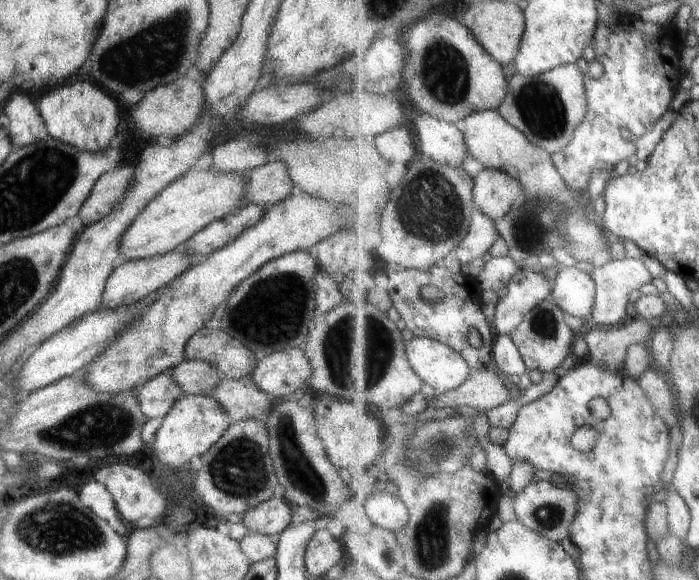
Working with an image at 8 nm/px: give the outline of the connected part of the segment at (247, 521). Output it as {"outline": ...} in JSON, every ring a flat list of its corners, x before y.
{"outline":[[272,497,245,512,243,524,250,532,259,532,263,535,280,534,288,528,290,518,292,518,292,512,288,502]]}

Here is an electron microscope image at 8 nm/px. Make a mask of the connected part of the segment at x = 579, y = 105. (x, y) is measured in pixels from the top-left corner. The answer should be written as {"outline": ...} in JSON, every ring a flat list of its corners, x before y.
{"outline":[[573,64,559,66,535,77,516,73,511,80,508,98,499,108,500,114,520,128,536,146,546,148,552,155,562,152,574,140,576,130,588,116,585,81,586,75]]}

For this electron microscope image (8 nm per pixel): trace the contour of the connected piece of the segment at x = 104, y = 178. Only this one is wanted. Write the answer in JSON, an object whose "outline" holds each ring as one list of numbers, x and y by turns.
{"outline":[[117,166,105,172,94,184,90,196,84,200,77,215,80,228,85,228,102,220,114,206,122,200,132,179,133,167]]}

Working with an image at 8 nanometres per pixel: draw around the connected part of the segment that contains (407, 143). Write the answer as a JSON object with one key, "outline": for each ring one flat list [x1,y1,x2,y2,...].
{"outline":[[406,126,385,132,373,141,380,152,384,152,384,156,388,156,388,160,392,160,392,162,410,164,416,156,416,144,414,144,414,138]]}

